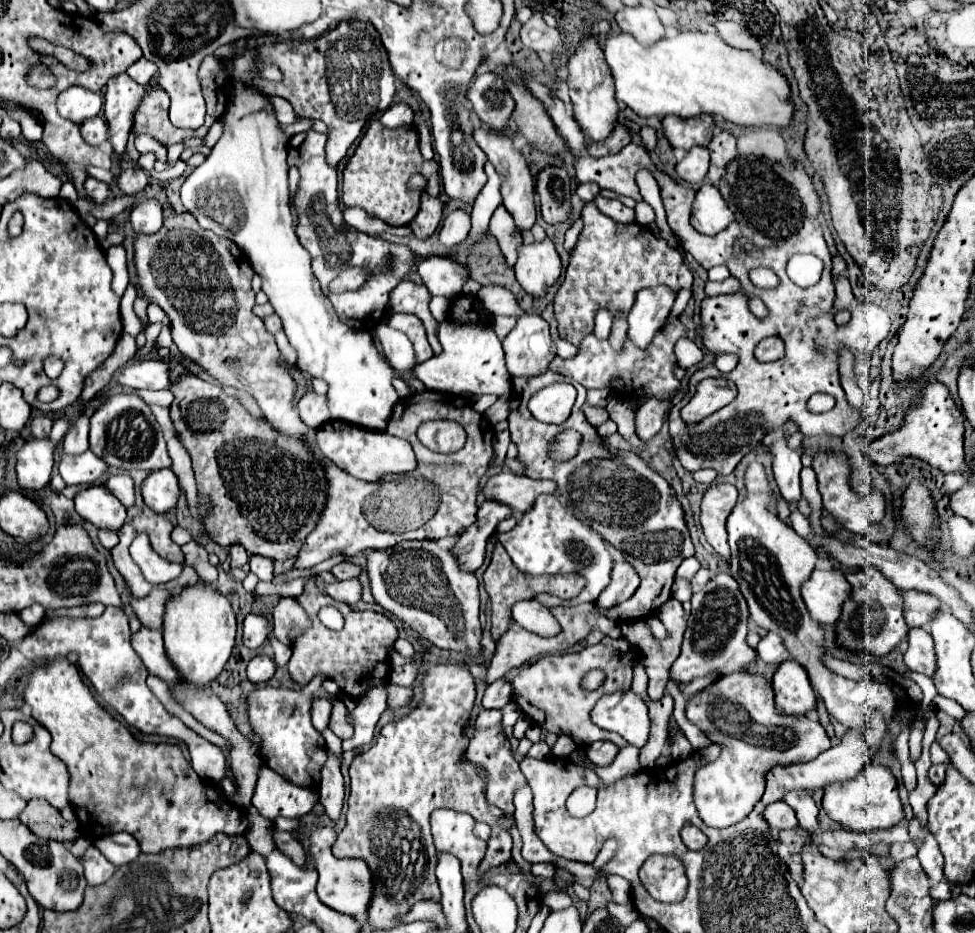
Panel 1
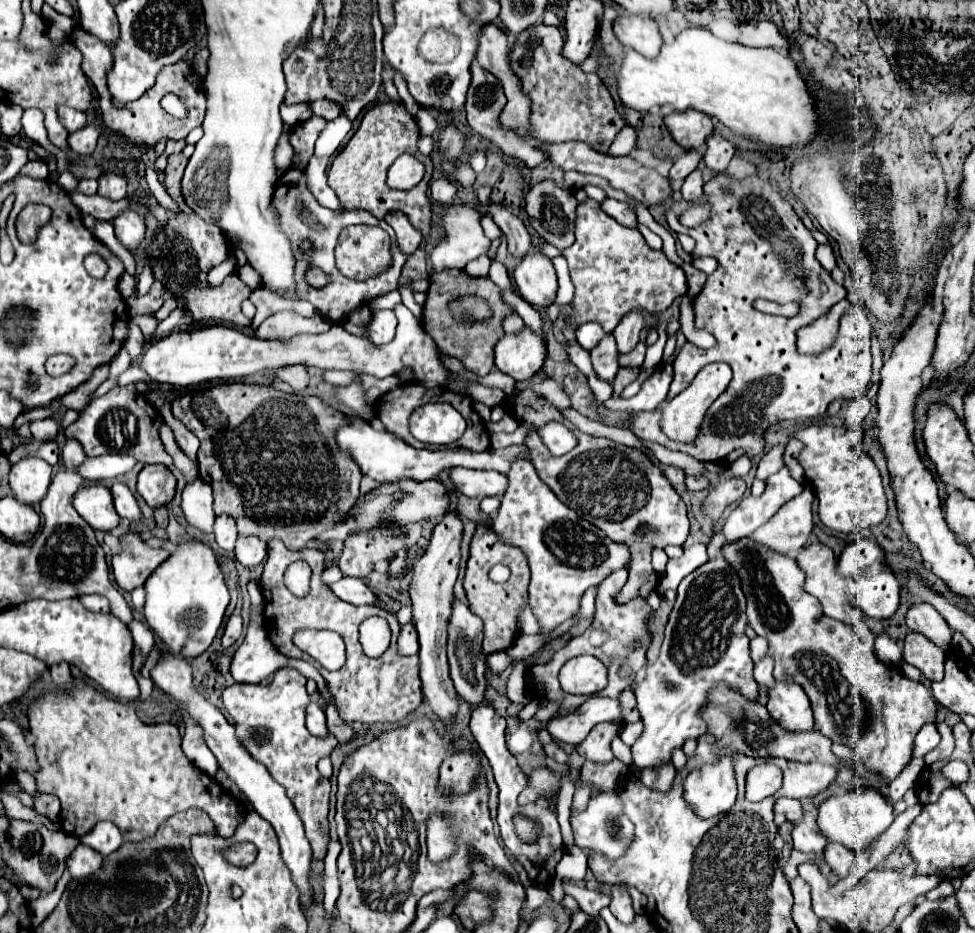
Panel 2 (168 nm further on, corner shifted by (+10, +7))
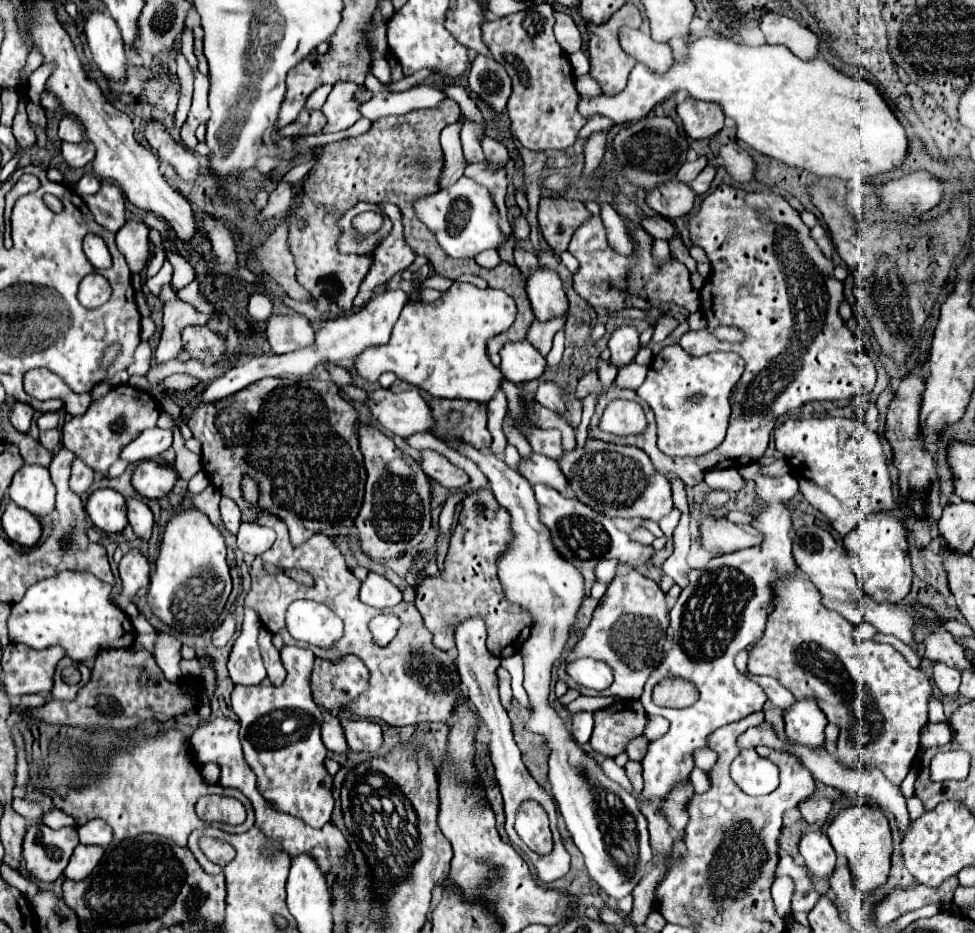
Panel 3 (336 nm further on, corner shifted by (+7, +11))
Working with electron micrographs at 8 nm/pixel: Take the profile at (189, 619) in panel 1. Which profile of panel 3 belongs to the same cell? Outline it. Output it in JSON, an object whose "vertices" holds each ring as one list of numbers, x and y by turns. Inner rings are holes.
{"vertices":[[194,508,178,512,166,526,156,570,150,576,146,600,154,606,154,616,172,630,200,636,218,620,230,590,232,580,226,564,226,544,220,530]]}

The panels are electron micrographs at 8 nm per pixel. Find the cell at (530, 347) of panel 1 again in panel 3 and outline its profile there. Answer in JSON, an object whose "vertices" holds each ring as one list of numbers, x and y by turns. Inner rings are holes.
{"vertices":[[528,340,508,342,500,350,500,358,502,358,500,370,504,378,516,384,538,380,546,370,544,356]]}

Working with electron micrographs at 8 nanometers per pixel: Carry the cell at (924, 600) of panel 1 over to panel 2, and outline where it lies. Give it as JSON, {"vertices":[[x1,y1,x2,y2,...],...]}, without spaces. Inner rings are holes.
{"vertices":[[915,604,907,612,907,626,911,632,923,634,945,654,951,652,951,628,945,618,929,604]]}

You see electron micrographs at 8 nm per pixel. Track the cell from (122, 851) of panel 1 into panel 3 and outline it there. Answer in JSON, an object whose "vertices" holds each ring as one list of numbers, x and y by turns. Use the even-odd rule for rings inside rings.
{"vertices":[[94,818,94,820,86,822,84,826,80,826,78,834,80,834,82,844,96,844,96,846,108,846,114,838,110,826,106,822,102,822,100,818]]}

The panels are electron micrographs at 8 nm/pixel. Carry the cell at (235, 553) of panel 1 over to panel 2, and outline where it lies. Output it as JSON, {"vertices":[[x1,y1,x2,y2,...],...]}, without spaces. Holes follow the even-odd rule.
{"vertices":[[227,514,217,516,215,526,213,526,213,532,215,532,215,540,217,540,217,544,219,544,223,550,231,552,233,546,235,546,235,540,237,540,235,520,233,520,231,516,227,516]]}

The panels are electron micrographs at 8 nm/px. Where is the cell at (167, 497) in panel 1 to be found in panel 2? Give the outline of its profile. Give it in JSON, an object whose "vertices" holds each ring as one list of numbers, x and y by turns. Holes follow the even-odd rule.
{"vertices":[[145,466,139,472,137,492,151,508,161,508,169,504,175,496,175,476,165,466]]}

